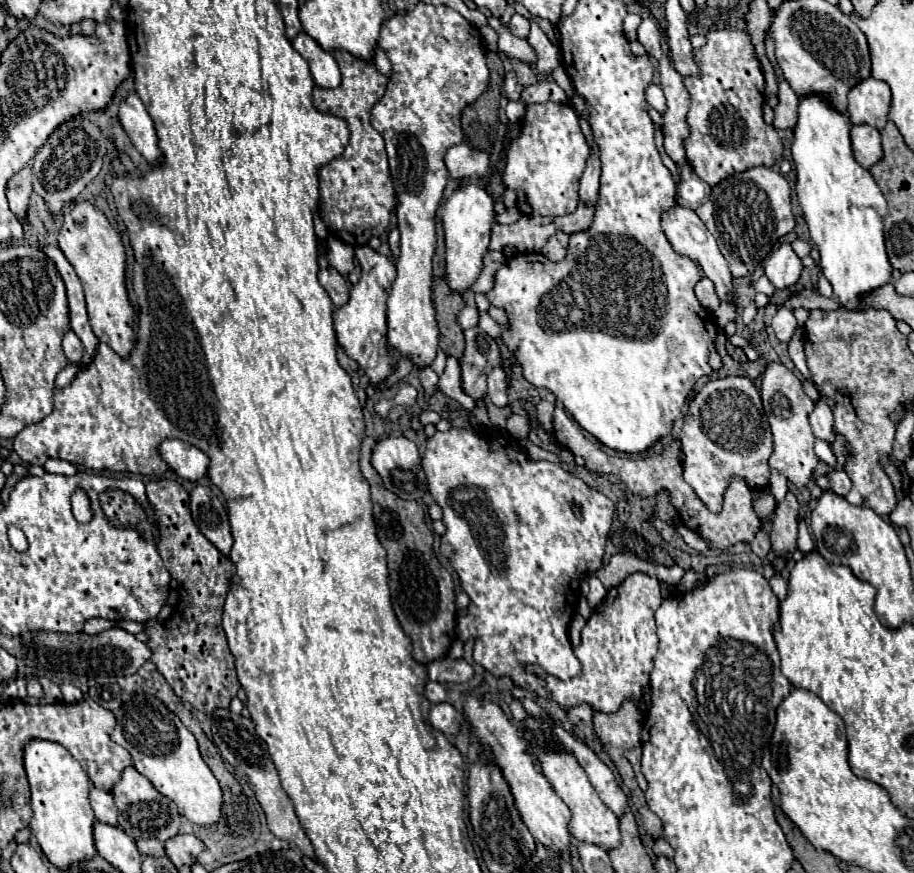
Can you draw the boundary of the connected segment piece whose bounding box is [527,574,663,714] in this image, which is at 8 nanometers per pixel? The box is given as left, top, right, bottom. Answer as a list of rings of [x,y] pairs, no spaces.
[[[647,574],[625,578],[617,588],[609,590],[605,602],[593,610],[581,630],[581,644],[573,648],[581,662],[579,676],[569,682],[561,682],[533,664],[527,666],[527,672],[537,674],[545,682],[551,698],[565,710],[585,702],[597,712],[613,714],[625,700],[639,702],[643,692],[649,688],[649,674],[659,646],[659,638],[655,634],[655,612],[661,606],[661,600],[661,588],[655,578]]]

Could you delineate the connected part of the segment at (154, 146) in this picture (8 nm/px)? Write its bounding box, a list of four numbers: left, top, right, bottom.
[119,94,163,166]

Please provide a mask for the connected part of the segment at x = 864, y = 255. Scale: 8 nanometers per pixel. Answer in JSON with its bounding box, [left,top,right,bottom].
[793,96,891,310]

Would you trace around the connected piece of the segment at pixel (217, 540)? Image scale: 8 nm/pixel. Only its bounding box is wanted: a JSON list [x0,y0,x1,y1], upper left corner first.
[191,486,233,556]

